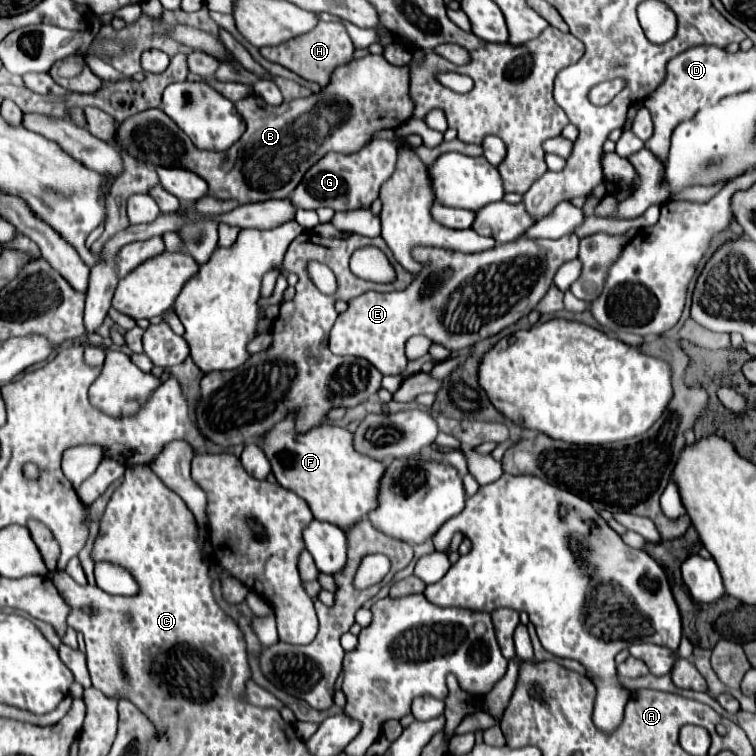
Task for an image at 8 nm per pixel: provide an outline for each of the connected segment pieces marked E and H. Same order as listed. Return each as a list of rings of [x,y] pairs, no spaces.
[[[566,235],[560,239],[538,241],[516,239],[514,243],[496,245],[494,249],[480,253],[458,253],[442,247],[414,247],[412,255],[418,257],[418,261],[424,263],[426,267],[418,277],[414,277],[410,287],[392,293],[366,291],[364,295],[358,295],[348,301],[348,309],[338,315],[330,331],[330,351],[334,355],[362,357],[368,359],[382,375],[400,375],[408,361],[404,355],[404,343],[412,335],[426,335],[428,339],[432,339],[432,343],[438,343],[448,351],[472,347],[474,343],[492,337],[504,327],[516,323],[520,317],[524,317],[538,305],[538,301],[552,285],[556,269],[578,255],[578,237]]]
[[[318,23],[306,35],[294,37],[286,43],[276,45],[276,47],[262,47],[260,53],[268,61],[280,63],[282,67],[298,73],[300,77],[304,77],[308,81],[316,81],[320,87],[324,87],[330,81],[330,73],[334,71],[334,67],[350,63],[352,53],[354,53],[354,45],[352,45],[352,39],[348,37],[342,23]]]

